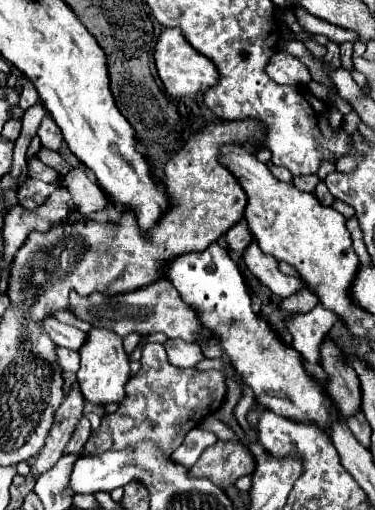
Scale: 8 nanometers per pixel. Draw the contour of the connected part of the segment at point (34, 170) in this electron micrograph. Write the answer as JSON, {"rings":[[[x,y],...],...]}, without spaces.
{"rings":[[[27,157],[27,169],[29,169],[29,177],[41,179],[41,181],[47,181],[47,183],[53,183],[59,177],[59,173],[55,169],[47,167],[37,157]]]}

